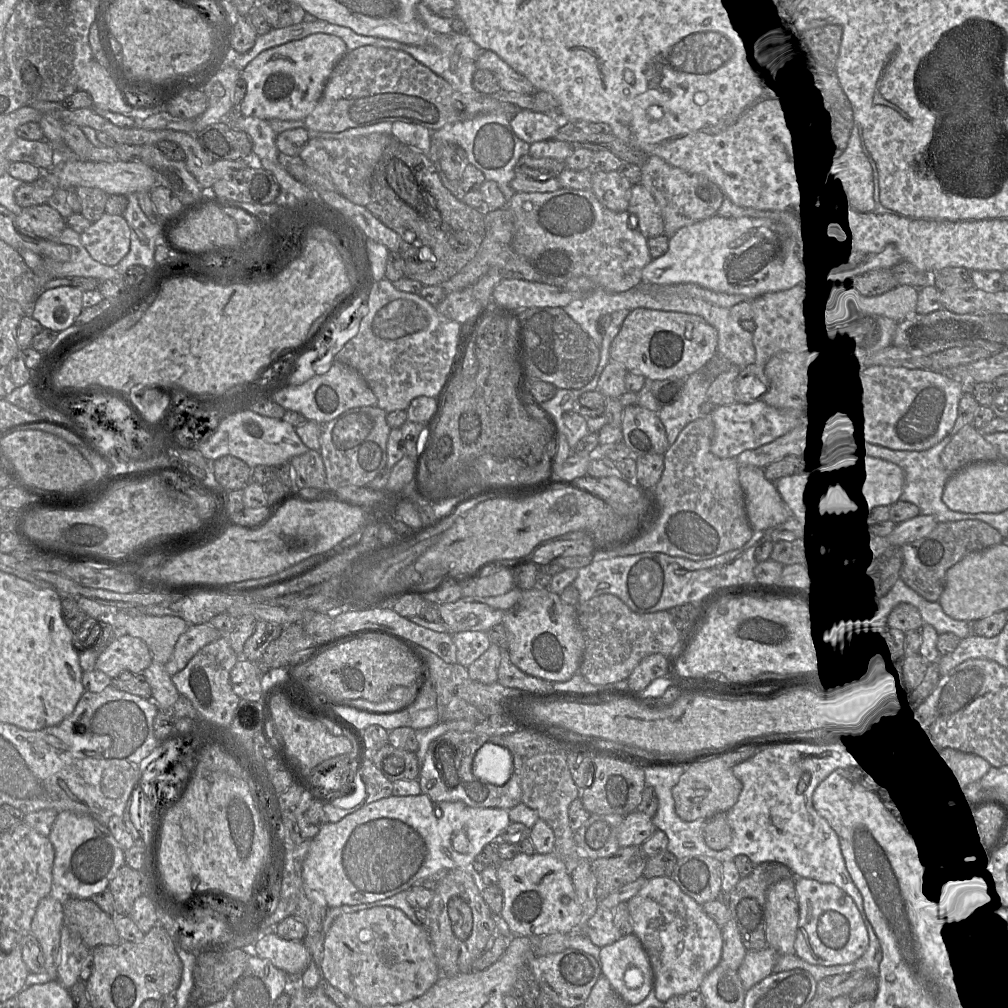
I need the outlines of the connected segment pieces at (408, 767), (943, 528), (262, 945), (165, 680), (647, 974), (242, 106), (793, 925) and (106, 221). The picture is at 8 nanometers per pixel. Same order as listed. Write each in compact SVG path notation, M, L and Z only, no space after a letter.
M390 743L373 753L371 760L391 782L416 780L420 774L416 752L396 748Z
M958 520L938 523L925 537L903 545L899 550L898 581L928 602L937 602L944 588L949 568L971 552L1004 542L1001 534L980 520Z
M261 935L255 943L258 957L269 960L288 976L301 976L309 966L311 954L302 941L286 941L276 935Z
M153 661L143 671L143 676L151 688L152 700L158 710L169 708L180 696L172 682L171 676L165 671L164 666Z
M634 934L624 936L600 950L602 975L610 981L613 989L629 1004L642 1002L653 989L653 969L641 941Z
M314 33L262 51L241 71L247 91L236 108L247 117L304 120L321 98L334 67L348 51L340 37L326 33Z
M779 881L768 889L766 895L766 941L780 955L796 953L799 905L795 882Z
M105 212L99 220L80 233L80 240L95 261L116 266L129 252L130 236L130 228L122 215L110 215Z

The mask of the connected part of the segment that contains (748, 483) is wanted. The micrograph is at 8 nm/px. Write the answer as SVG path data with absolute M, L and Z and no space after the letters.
M752 465L739 466L739 481L753 531L774 528L791 517L775 483L765 477L764 469Z

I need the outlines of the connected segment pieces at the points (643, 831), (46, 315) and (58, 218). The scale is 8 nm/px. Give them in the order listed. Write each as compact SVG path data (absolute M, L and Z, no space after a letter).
M635 810L624 817L619 827L618 843L620 847L641 846L656 830L651 817Z
M72 285L42 290L31 308L31 314L26 315L31 315L43 328L60 332L74 324L76 317L82 311L83 292L80 288Z
M47 204L24 207L15 217L16 228L27 236L57 241L66 220Z

